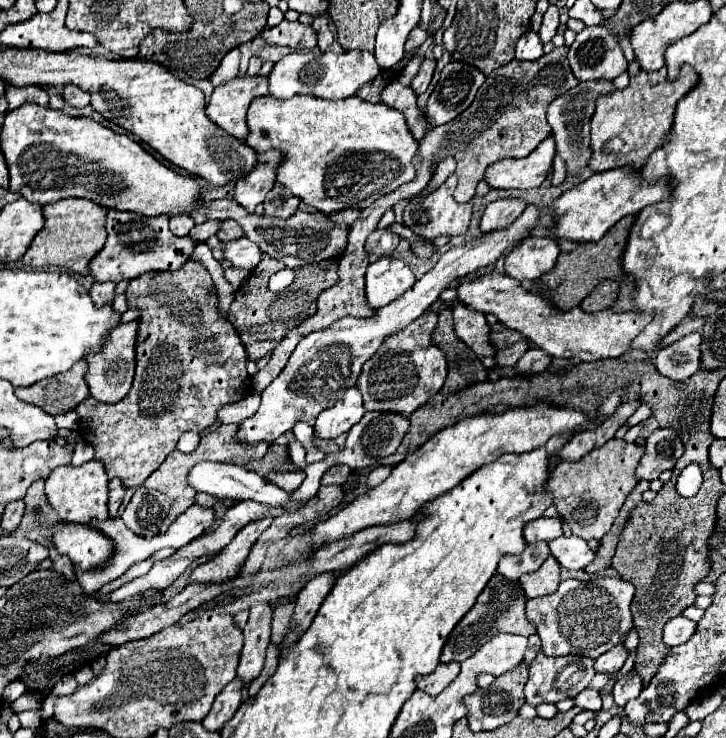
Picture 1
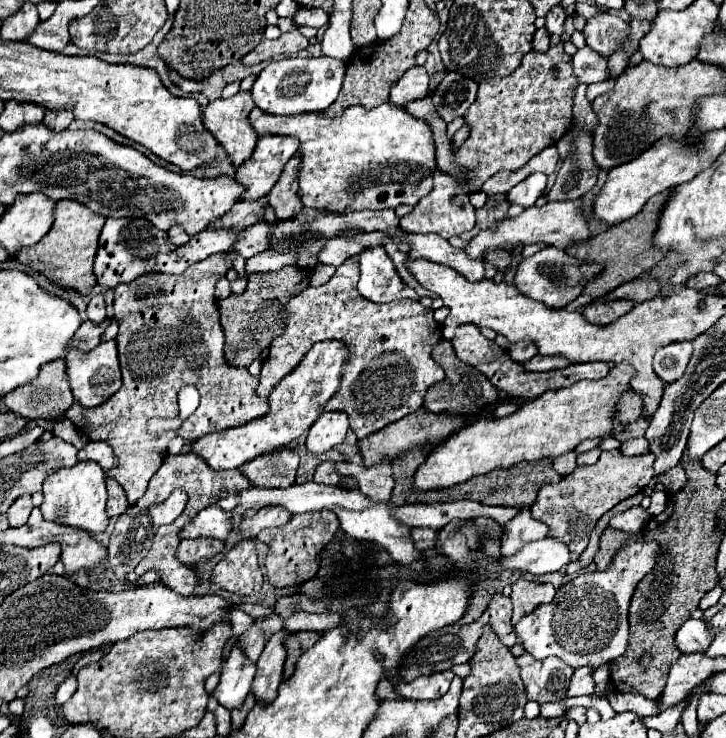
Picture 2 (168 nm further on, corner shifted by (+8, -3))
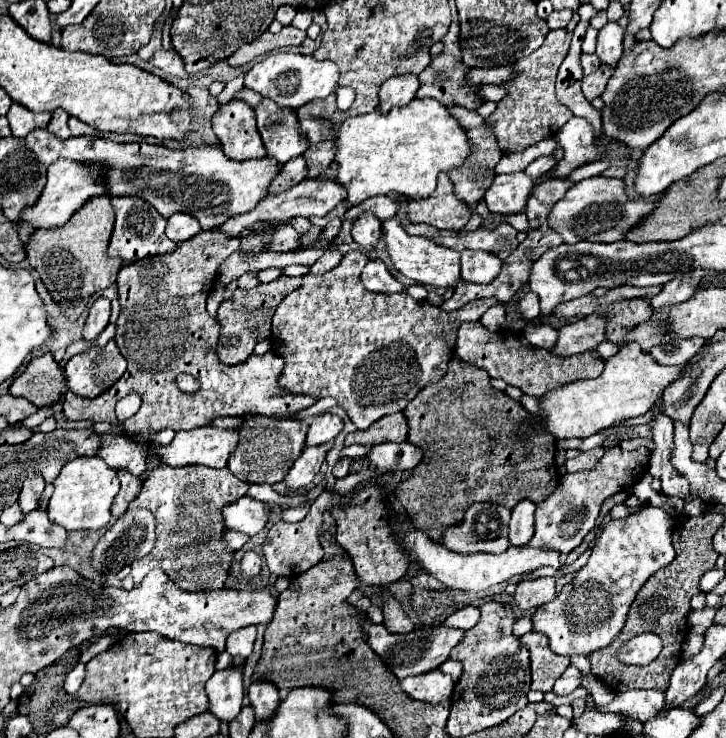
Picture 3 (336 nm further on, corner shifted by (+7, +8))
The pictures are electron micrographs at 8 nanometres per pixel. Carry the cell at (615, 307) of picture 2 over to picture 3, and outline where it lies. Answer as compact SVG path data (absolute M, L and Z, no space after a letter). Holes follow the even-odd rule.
M634 298L634 300L624 300L618 304L612 304L608 308L600 308L604 316L608 316L608 342L616 346L626 344L626 334L636 328L642 322L648 322L652 318L652 306L648 304L646 298Z

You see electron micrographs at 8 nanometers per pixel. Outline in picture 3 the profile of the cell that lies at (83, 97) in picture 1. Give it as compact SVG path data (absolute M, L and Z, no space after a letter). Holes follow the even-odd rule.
M54 110L52 112L52 120L48 124L48 130L58 136L58 138L70 138L70 130L68 130L68 114L64 110Z

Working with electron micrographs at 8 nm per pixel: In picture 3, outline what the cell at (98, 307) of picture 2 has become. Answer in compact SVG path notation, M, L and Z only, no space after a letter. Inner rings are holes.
M98 298L86 316L82 338L96 340L102 334L102 330L108 326L108 320L110 320L110 300Z

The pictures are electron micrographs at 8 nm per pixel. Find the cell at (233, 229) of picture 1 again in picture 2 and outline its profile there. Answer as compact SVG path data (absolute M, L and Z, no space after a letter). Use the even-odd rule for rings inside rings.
M257 223L257 225L245 227L243 231L239 231L235 241L233 241L233 249L237 253L241 253L245 259L249 255L255 255L255 253L261 253L261 251L269 249L269 229L267 229L267 223Z

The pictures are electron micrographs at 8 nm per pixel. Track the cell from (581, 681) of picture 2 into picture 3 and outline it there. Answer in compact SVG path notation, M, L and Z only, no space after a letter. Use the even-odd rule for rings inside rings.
M568 666L566 672L556 680L552 692L558 696L568 696L570 692L574 692L580 686L580 670L574 666Z

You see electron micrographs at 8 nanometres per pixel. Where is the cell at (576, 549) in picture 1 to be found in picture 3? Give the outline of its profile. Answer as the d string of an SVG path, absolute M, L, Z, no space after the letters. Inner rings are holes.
M406 516L396 518L396 534L398 534L398 538L402 538L404 550L410 552L412 556L416 556L416 560L422 564L422 568L428 574L436 576L446 588L456 588L456 590L466 590L466 592L484 592L486 588L490 588L494 584L506 582L512 576L532 572L532 570L542 568L542 566L552 566L556 570L562 568L560 554L542 552L540 548L528 548L528 546L526 548L510 546L502 554L458 554L458 552L448 550L446 546L442 546L438 542L430 542L430 538L426 538L424 532L418 532Z

